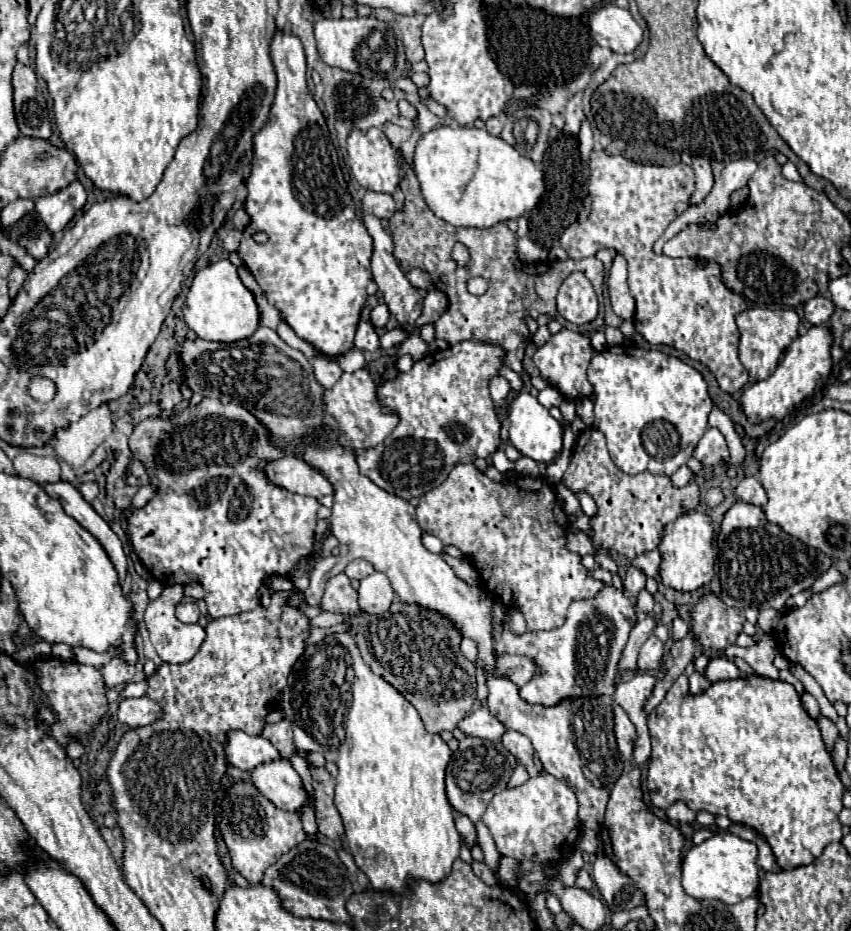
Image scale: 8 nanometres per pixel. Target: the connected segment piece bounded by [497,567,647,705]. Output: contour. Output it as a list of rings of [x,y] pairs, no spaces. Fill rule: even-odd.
[[[629,567],[623,591],[617,591],[611,585],[605,585],[597,597],[585,601],[573,601],[565,619],[565,625],[553,631],[537,631],[525,635],[513,635],[503,627],[503,633],[497,641],[497,651],[507,655],[525,655],[535,659],[541,667],[541,675],[531,679],[521,687],[521,697],[527,703],[557,705],[565,697],[597,697],[615,693],[615,671],[621,657],[621,651],[627,643],[629,631],[633,629],[635,599],[637,593],[645,587],[647,577],[637,567]]]

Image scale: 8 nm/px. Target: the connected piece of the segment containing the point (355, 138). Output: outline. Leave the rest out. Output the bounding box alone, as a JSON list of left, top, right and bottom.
[347,129,401,193]

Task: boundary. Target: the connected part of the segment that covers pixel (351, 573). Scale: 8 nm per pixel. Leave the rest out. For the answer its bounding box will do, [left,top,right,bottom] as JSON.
[345,559,375,579]

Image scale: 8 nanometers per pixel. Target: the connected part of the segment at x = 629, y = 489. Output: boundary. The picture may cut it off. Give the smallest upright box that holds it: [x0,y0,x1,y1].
[563,427,699,559]

